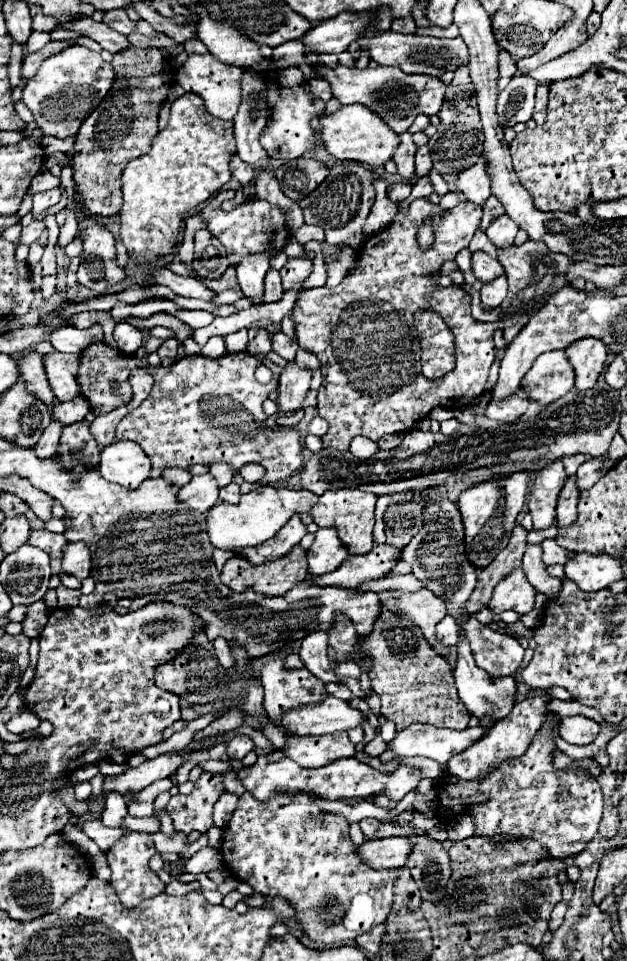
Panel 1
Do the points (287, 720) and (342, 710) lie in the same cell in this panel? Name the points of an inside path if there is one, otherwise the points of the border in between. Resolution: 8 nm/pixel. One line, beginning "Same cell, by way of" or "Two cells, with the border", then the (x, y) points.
Same cell, by way of (305, 721)

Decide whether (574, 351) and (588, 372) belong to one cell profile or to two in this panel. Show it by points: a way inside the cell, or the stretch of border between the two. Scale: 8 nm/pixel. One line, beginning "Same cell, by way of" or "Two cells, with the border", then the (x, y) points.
Same cell, by way of (578, 363)

